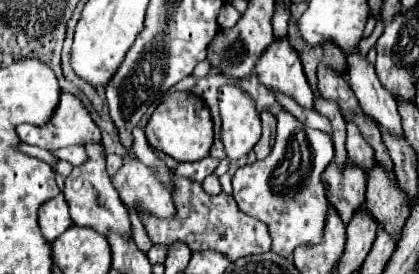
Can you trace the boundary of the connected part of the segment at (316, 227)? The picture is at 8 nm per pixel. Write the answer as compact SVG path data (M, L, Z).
M286 109L276 111L274 117L278 119L278 129L272 153L262 161L236 169L232 177L232 195L240 211L268 223L272 251L290 257L298 245L320 243L326 211L330 207L322 183L322 171L334 159L334 147L328 133L306 127Z

